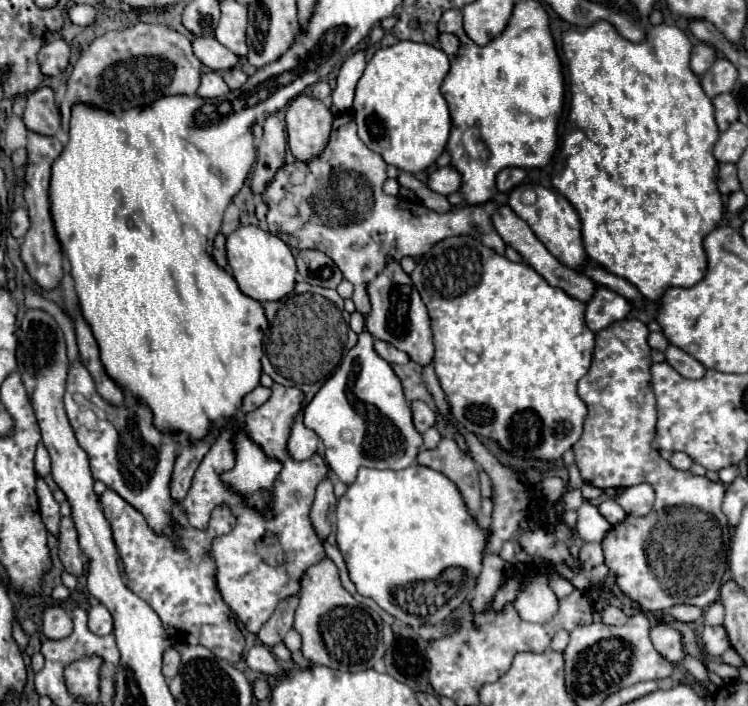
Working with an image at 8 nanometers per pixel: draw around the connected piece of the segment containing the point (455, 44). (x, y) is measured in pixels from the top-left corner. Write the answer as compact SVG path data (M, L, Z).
M440 34L440 46L450 58L458 56L460 52L460 40L454 34Z

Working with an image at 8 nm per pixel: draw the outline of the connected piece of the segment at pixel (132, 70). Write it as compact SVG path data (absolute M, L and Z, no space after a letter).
M136 24L120 32L106 32L104 36L94 40L76 62L68 78L66 104L68 106L86 104L98 110L120 114L128 108L146 108L164 96L194 96L200 84L200 74L202 74L200 68L202 62L194 56L192 42L170 28L158 24Z

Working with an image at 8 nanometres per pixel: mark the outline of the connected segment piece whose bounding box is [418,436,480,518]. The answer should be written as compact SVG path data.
M442 436L440 444L432 450L422 448L418 454L418 462L448 476L462 492L470 514L476 518L480 510L478 470L472 458L458 446L458 442L452 436Z

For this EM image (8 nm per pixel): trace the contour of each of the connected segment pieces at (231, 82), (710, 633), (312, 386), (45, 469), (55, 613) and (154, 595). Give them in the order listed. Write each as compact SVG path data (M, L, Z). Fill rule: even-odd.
M232 68L232 70L222 72L222 78L224 78L224 82L230 86L230 90L238 90L238 88L246 82L248 76L246 76L240 68Z
M704 626L702 630L702 650L710 658L722 656L730 648L728 634L724 626Z
M310 286L310 288L314 288L318 294L294 292L294 296L286 298L284 304L281 301L263 304L266 318L272 322L272 328L270 328L270 340L266 344L266 355L261 359L263 373L284 386L298 386L306 394L306 400L314 398L314 394L322 388L322 384L334 374L336 366L340 364L342 352L345 356L358 340L356 333L348 333L346 341L346 332L348 332L346 322L349 322L350 314L344 310L344 299L338 296L338 292L318 286ZM330 300L336 304L332 304ZM310 390L312 394L308 394Z
M38 444L38 450L36 450L36 474L38 478L44 478L46 474L50 474L50 456L42 444Z
M50 606L42 616L42 632L46 638L60 640L72 634L72 618L60 606Z
M106 490L100 496L102 512L112 524L114 542L118 546L128 588L146 600L152 610L160 616L164 630L174 642L184 644L200 644L208 648L218 658L236 664L244 652L244 636L240 632L240 654L238 654L238 626L232 616L232 610L220 596L216 586L216 562L210 554L210 542L232 530L234 516L226 506L218 506L214 510L214 518L208 530L184 528L174 524L172 536L156 534L146 518L124 498L120 498L114 490Z

